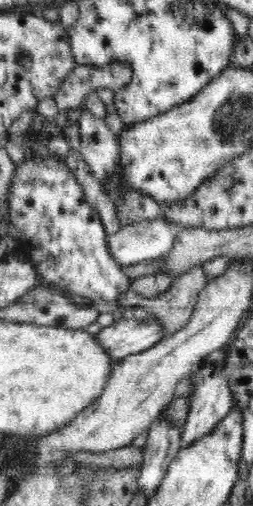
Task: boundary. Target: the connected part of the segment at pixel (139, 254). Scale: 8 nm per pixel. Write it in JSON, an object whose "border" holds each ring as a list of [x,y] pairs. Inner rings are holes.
{"border":[[[163,213],[156,218],[142,219],[122,226],[115,234],[109,234],[107,246],[119,265],[129,266],[141,261],[161,258],[173,249],[178,229]]]}

